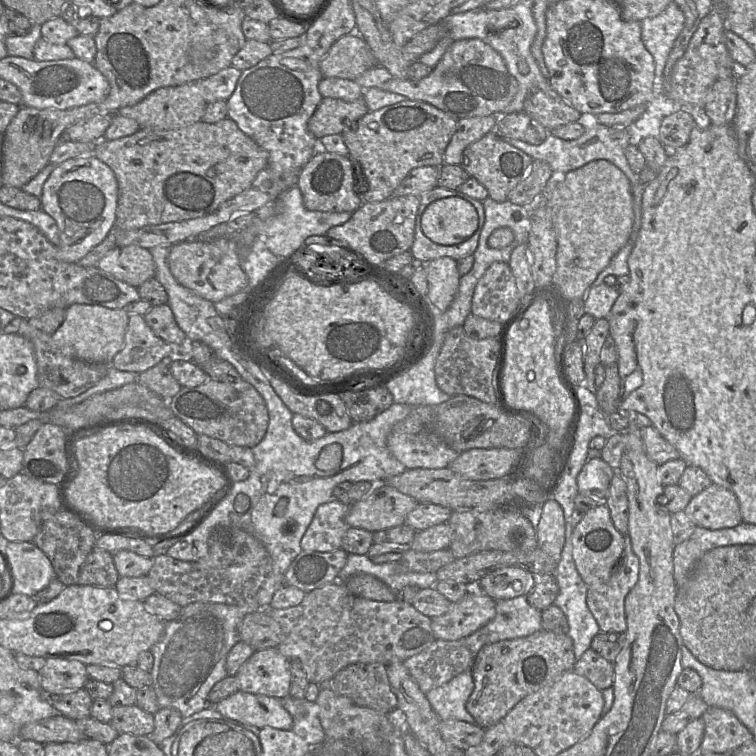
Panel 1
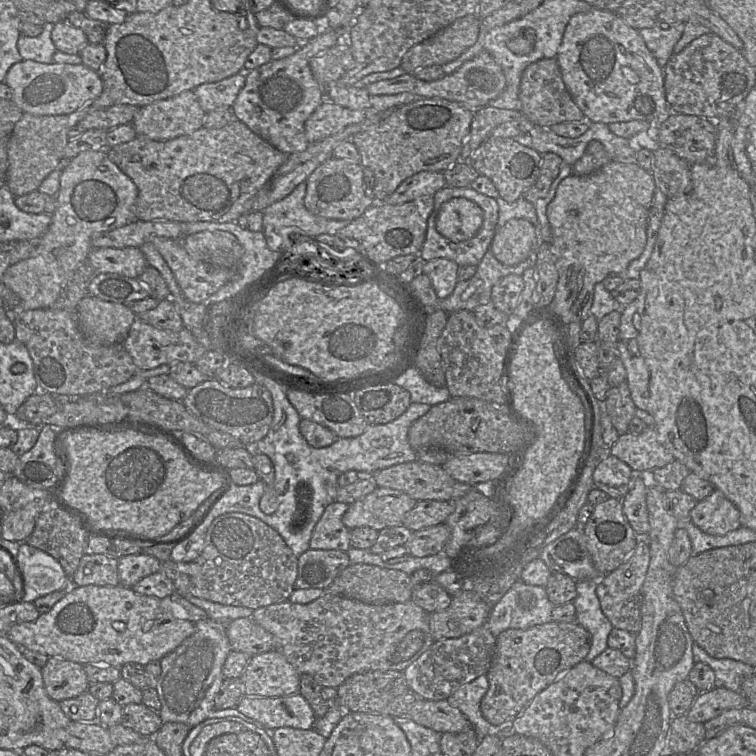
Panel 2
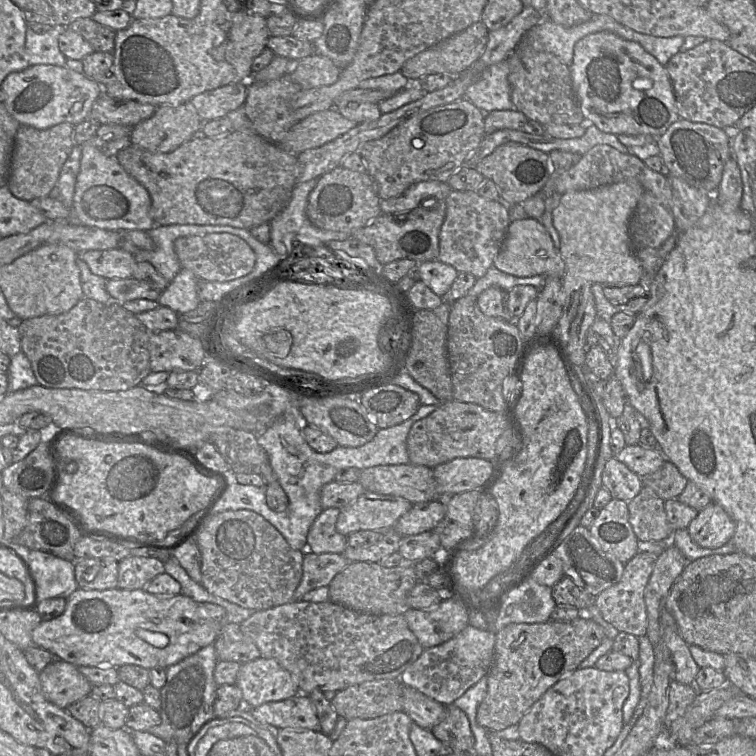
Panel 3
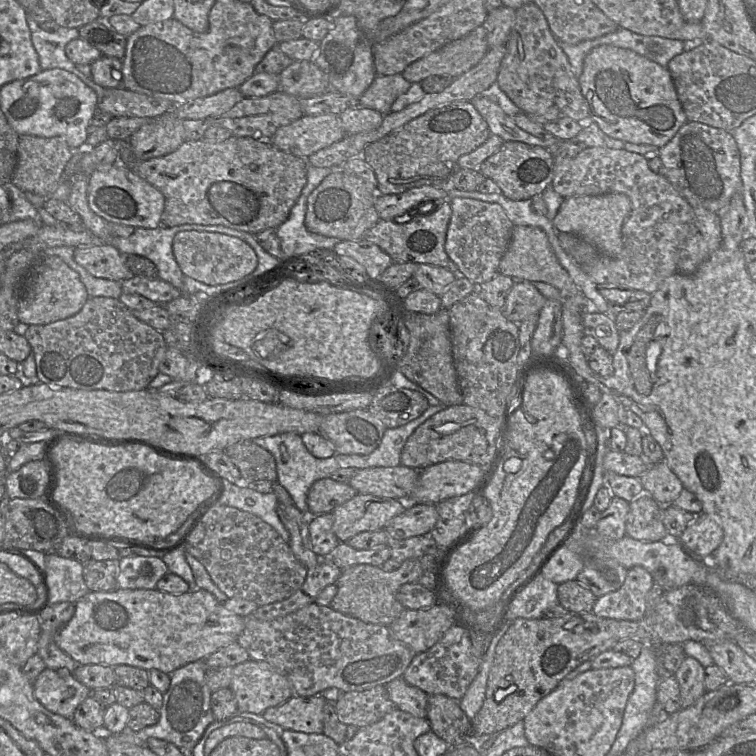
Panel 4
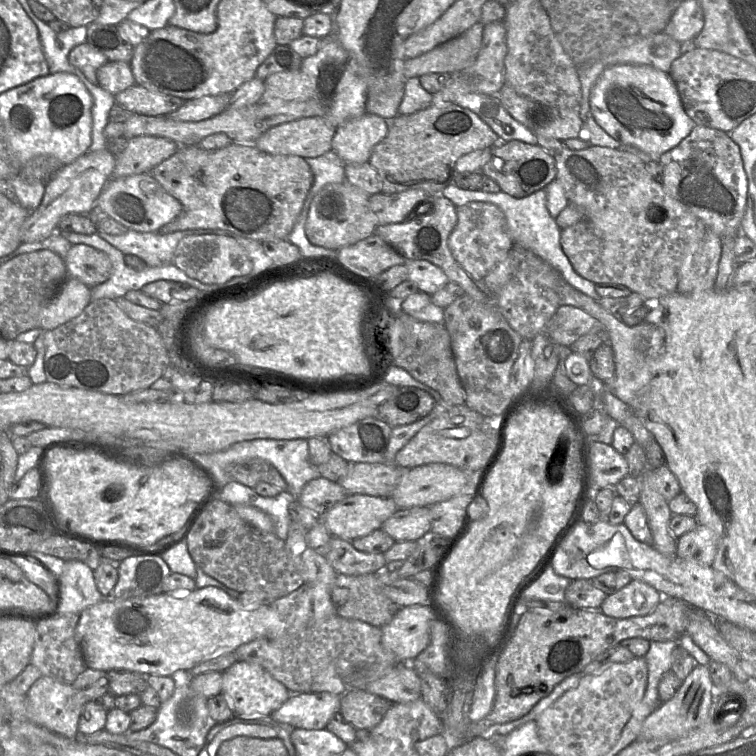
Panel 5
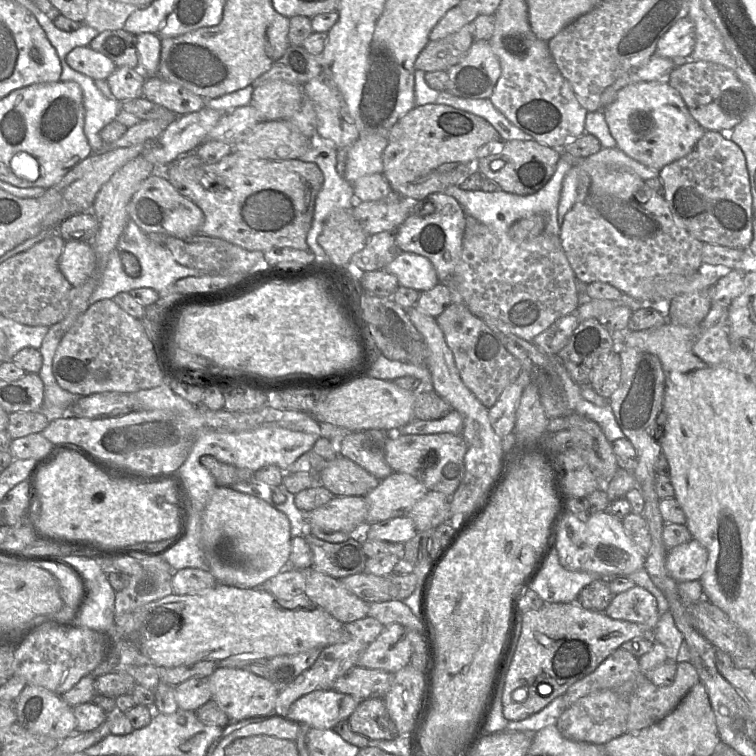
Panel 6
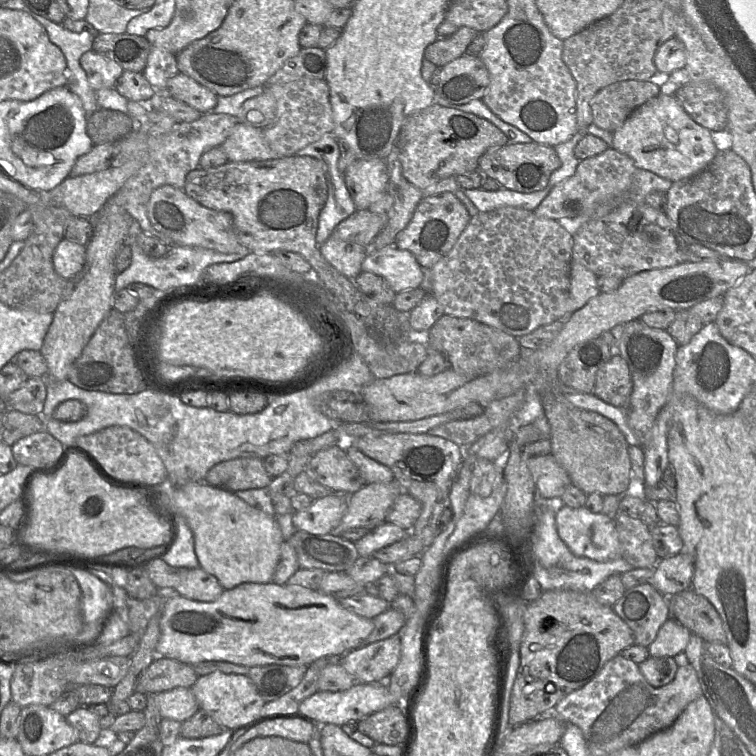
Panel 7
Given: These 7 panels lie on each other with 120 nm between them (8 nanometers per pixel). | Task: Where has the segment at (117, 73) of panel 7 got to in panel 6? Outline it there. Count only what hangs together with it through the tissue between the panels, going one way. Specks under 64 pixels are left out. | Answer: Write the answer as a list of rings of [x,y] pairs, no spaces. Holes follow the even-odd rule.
[[[89,46],[76,47],[66,57],[68,65],[93,80],[107,80],[116,70],[115,63]]]

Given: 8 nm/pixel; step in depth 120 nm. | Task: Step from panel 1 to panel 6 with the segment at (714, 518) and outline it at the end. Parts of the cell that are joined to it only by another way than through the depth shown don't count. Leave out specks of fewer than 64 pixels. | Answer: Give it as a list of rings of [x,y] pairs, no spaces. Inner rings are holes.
[[[691,539],[668,550],[666,569],[679,584],[699,580],[705,572],[708,560],[706,548],[696,539]]]

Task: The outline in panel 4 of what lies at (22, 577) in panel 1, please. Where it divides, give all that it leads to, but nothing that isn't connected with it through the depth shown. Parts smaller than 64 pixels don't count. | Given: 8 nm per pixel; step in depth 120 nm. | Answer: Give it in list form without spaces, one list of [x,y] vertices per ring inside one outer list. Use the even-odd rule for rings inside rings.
[[[55,552],[45,554],[47,605],[58,602],[76,603],[90,592],[83,579],[83,563],[63,558]]]

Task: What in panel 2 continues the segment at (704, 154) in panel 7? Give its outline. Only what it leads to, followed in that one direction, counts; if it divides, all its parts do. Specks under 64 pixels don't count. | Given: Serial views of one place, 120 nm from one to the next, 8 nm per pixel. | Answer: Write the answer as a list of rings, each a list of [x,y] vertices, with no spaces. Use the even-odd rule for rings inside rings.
[[[593,7],[587,12],[574,14],[565,28],[556,60],[568,92],[588,122],[606,125],[632,120],[650,122],[661,114],[670,114],[664,89],[664,69],[647,48],[639,31],[613,12]]]

